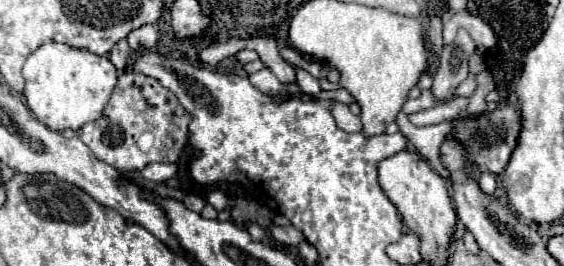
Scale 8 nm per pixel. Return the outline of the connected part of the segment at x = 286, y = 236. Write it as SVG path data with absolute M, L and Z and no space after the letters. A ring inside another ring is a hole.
M288 225L288 227L272 227L270 233L278 243L288 245L288 247L298 247L306 239L304 233L300 229L296 229L296 227L292 227L292 225Z

